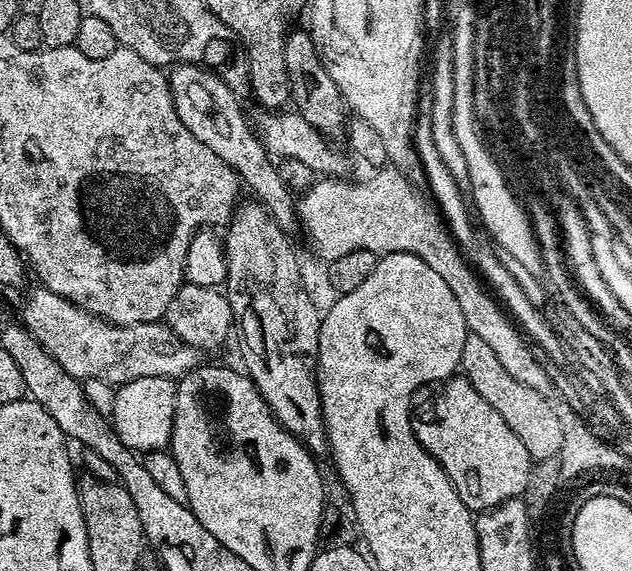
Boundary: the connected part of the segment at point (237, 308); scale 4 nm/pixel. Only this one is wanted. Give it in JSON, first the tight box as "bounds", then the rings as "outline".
{"bounds":[223,203,328,458],"outline":[[[241,203],[223,233],[224,261],[226,262],[226,295],[232,307],[235,323],[240,324],[240,336],[244,339],[244,364],[246,375],[262,394],[272,416],[292,436],[297,436],[317,458],[327,457],[328,438],[324,435],[324,415],[320,409],[320,388],[316,385],[316,359],[318,358],[318,334],[321,309],[316,309],[310,293],[300,281],[300,264],[292,249],[290,236],[272,220],[263,204]]]}

